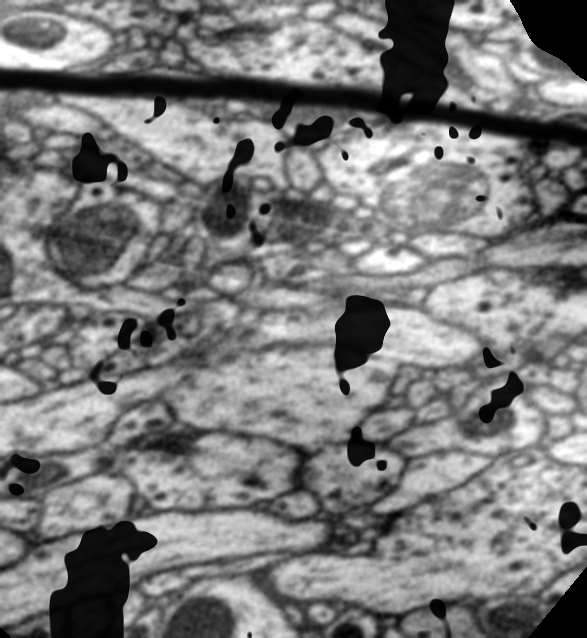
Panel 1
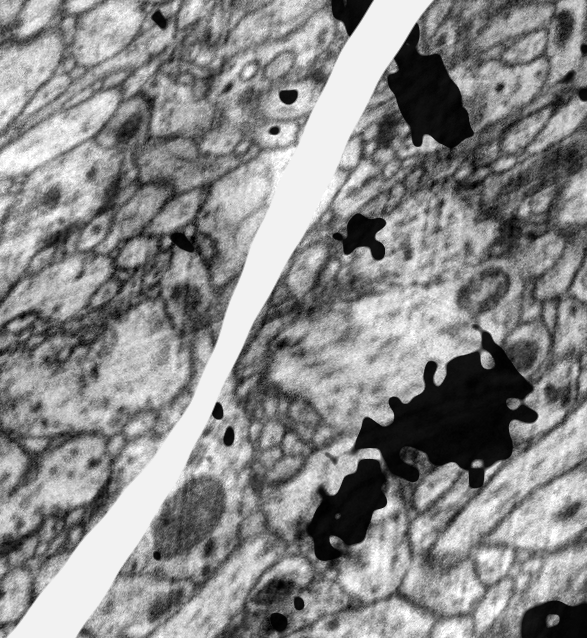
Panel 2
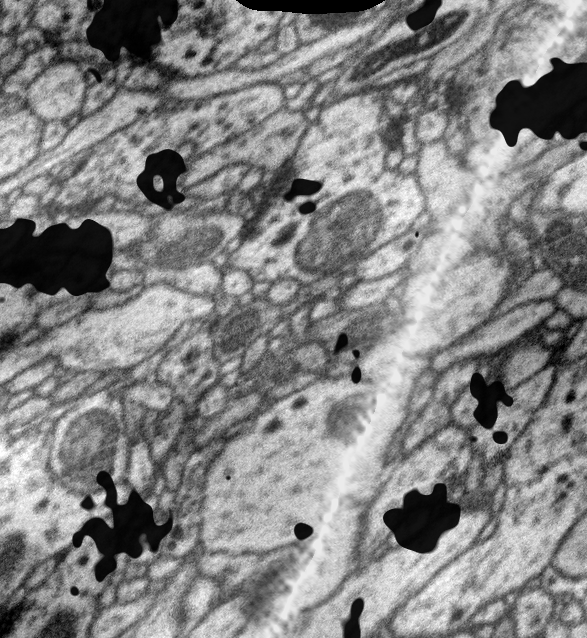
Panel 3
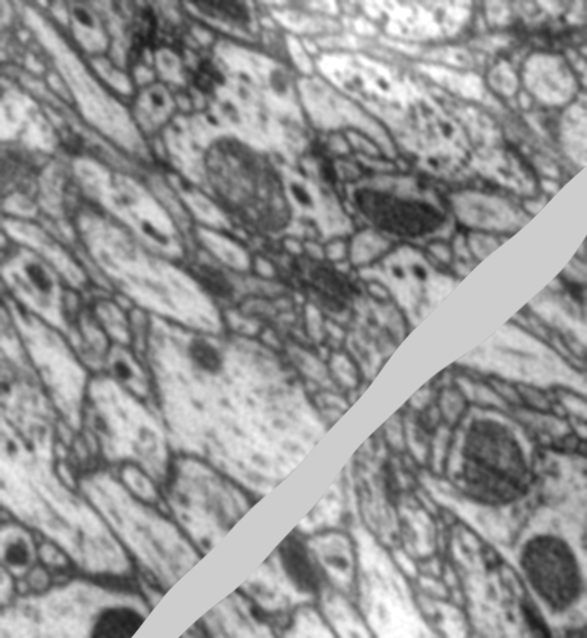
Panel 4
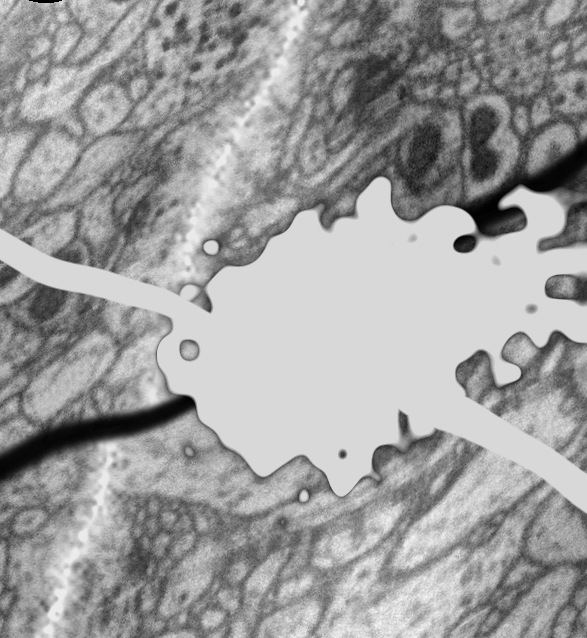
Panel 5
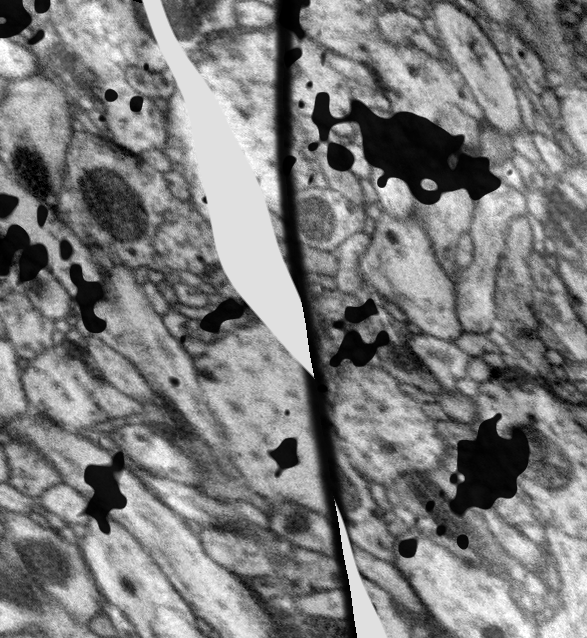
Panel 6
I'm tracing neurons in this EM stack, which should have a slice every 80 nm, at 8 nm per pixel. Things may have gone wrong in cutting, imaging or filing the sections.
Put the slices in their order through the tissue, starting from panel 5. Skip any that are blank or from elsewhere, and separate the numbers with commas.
5, 2, 6, 3, 4, 1

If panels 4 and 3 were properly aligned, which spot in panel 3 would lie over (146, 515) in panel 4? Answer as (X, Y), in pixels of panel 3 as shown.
(396, 562)

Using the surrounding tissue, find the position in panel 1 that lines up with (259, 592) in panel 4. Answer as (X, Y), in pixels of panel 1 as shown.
(176, 498)

